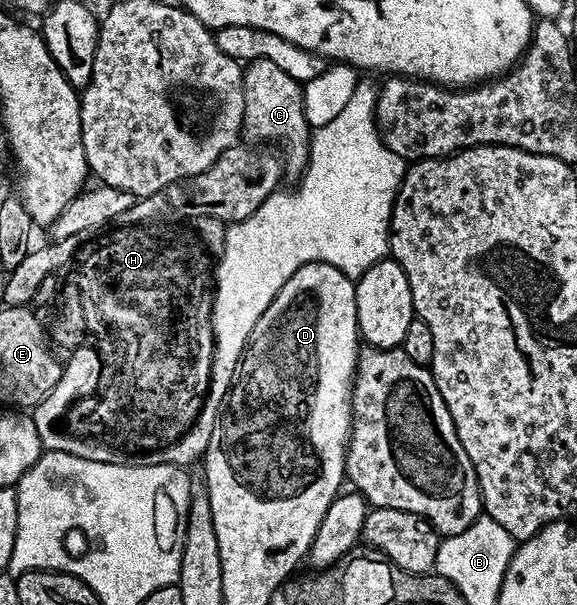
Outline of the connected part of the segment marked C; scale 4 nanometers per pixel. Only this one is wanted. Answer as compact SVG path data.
M270 59L249 61L244 70L244 128L245 138L256 143L288 141L288 157L284 161L285 174L299 179L308 165L310 126L304 114L304 90L301 82L295 81Z

